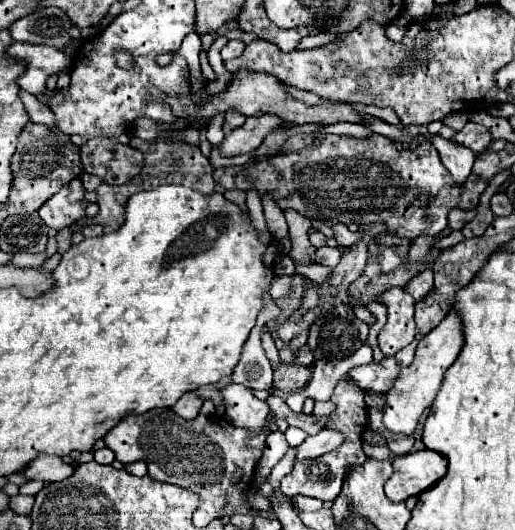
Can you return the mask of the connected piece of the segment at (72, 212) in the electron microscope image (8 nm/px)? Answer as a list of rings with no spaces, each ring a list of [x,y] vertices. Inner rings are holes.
[[[73,179],[69,185],[63,185],[57,195],[47,199],[41,209],[37,211],[39,217],[45,221],[49,229],[61,231],[63,227],[71,225],[73,221],[79,221],[85,217],[85,189],[81,185],[81,179]]]

